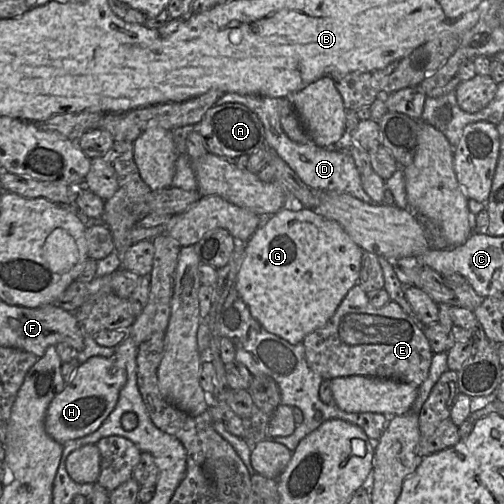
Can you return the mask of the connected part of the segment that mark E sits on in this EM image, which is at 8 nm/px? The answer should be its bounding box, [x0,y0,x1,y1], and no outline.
[303,283,433,387]

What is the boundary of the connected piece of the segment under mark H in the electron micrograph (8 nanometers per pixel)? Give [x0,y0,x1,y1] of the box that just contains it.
[45,356,127,445]

